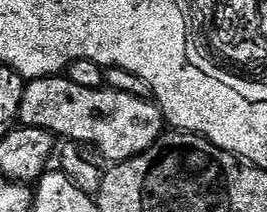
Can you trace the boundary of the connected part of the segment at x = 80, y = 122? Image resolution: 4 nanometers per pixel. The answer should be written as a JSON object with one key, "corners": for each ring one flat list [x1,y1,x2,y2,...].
{"corners":[[64,75,28,81,23,90,19,120,24,127,47,130,62,141,90,145,109,162,143,154,163,134,161,110,152,99,135,98,104,86,75,86,75,82]]}

